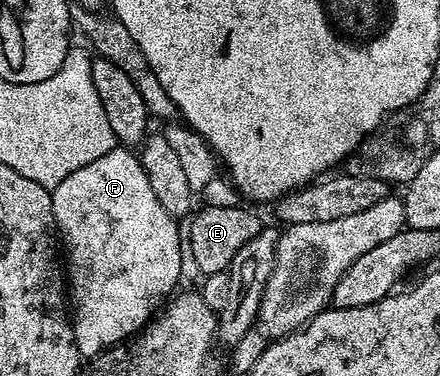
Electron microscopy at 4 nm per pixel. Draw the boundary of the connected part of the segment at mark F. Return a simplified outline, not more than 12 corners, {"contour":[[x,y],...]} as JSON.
{"contour":[[125,147],[50,198],[74,342],[133,337],[179,288],[184,237]]}

